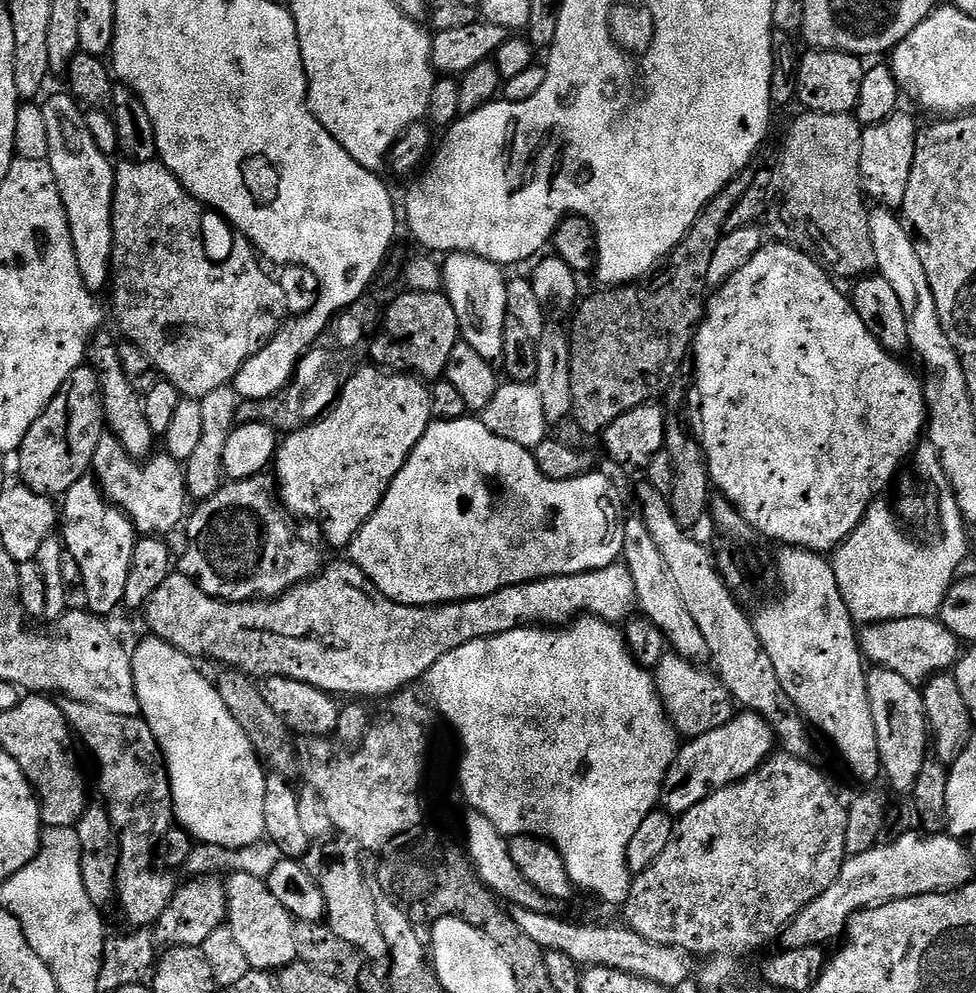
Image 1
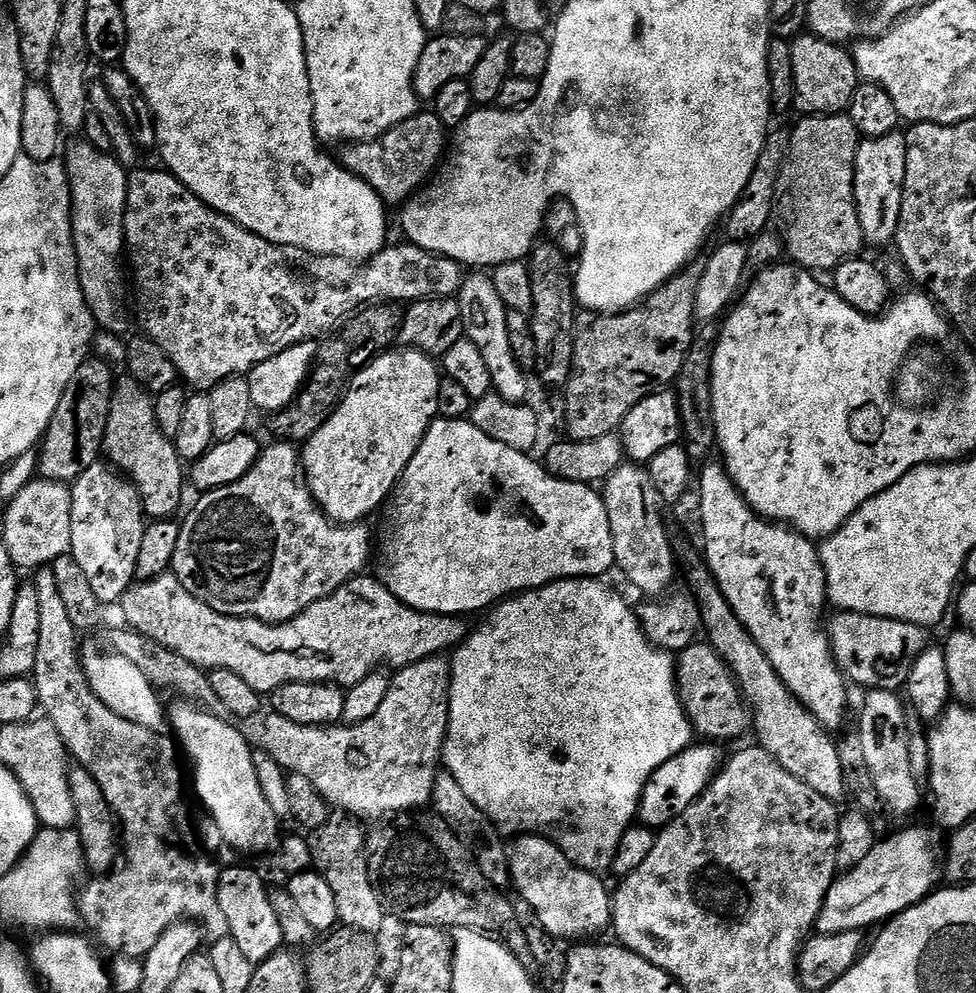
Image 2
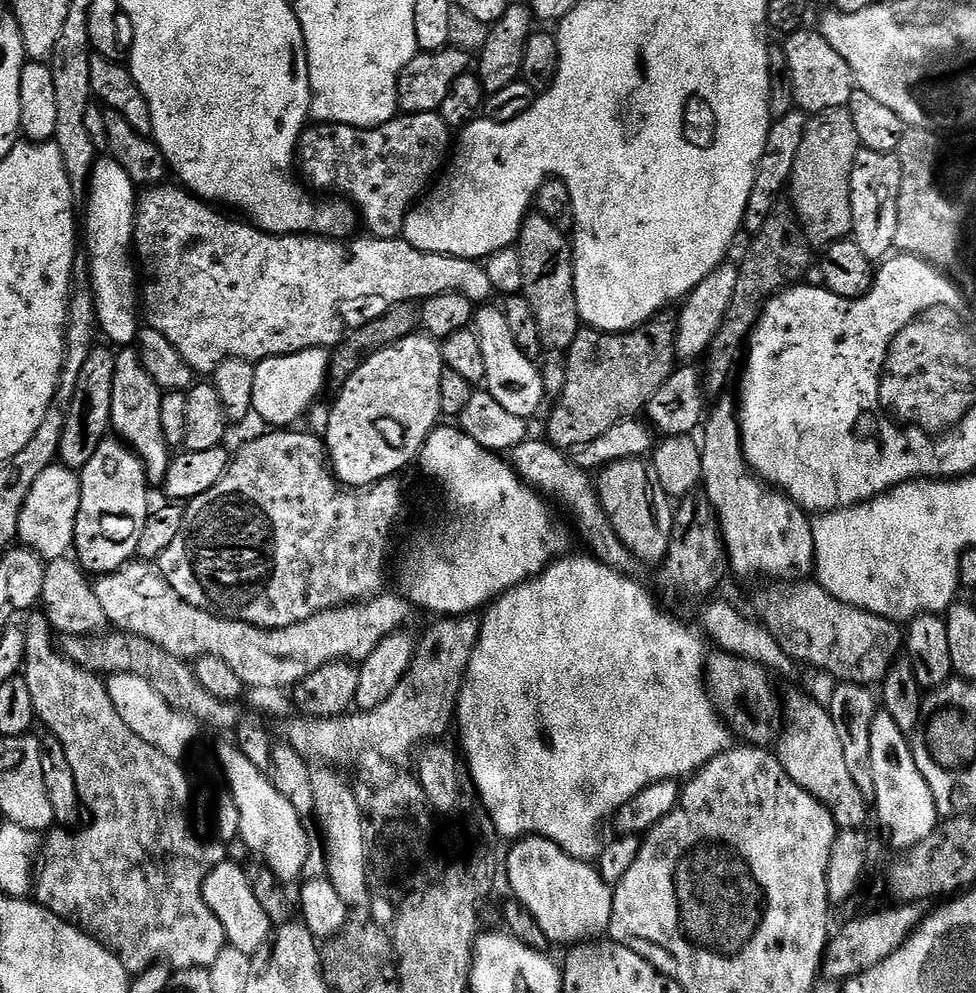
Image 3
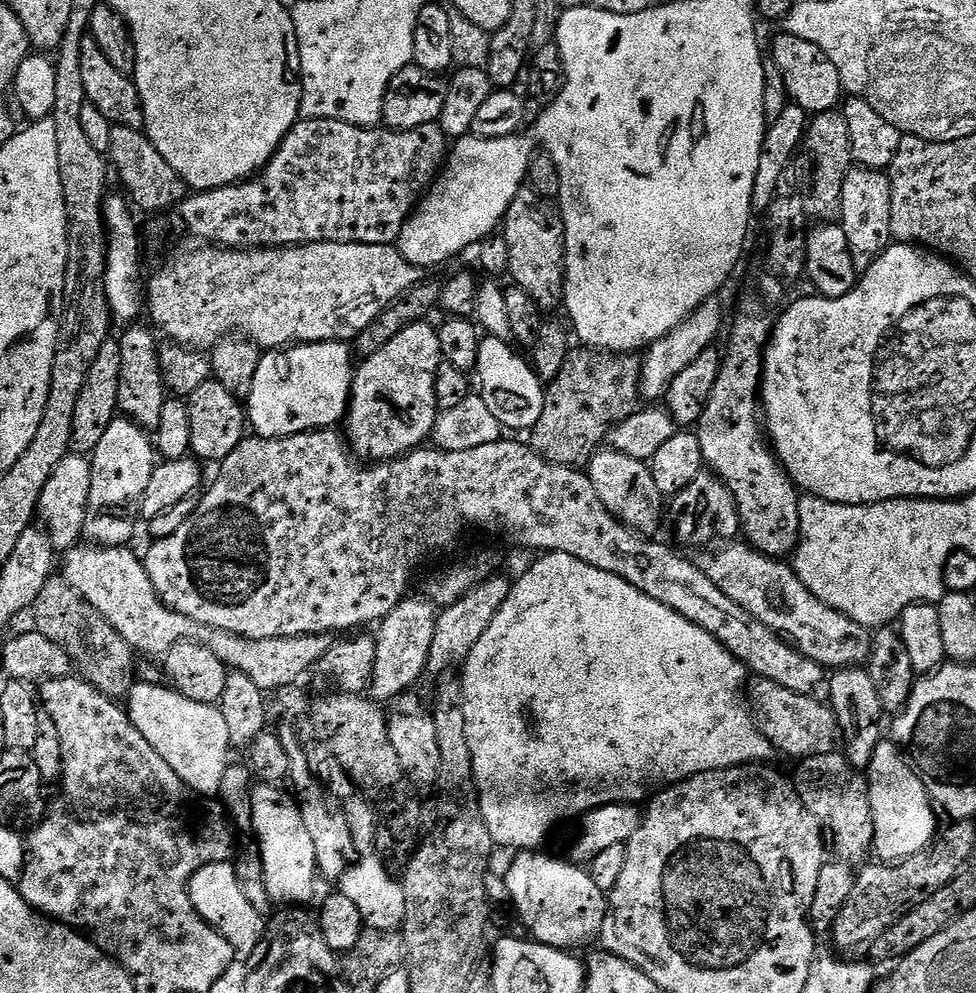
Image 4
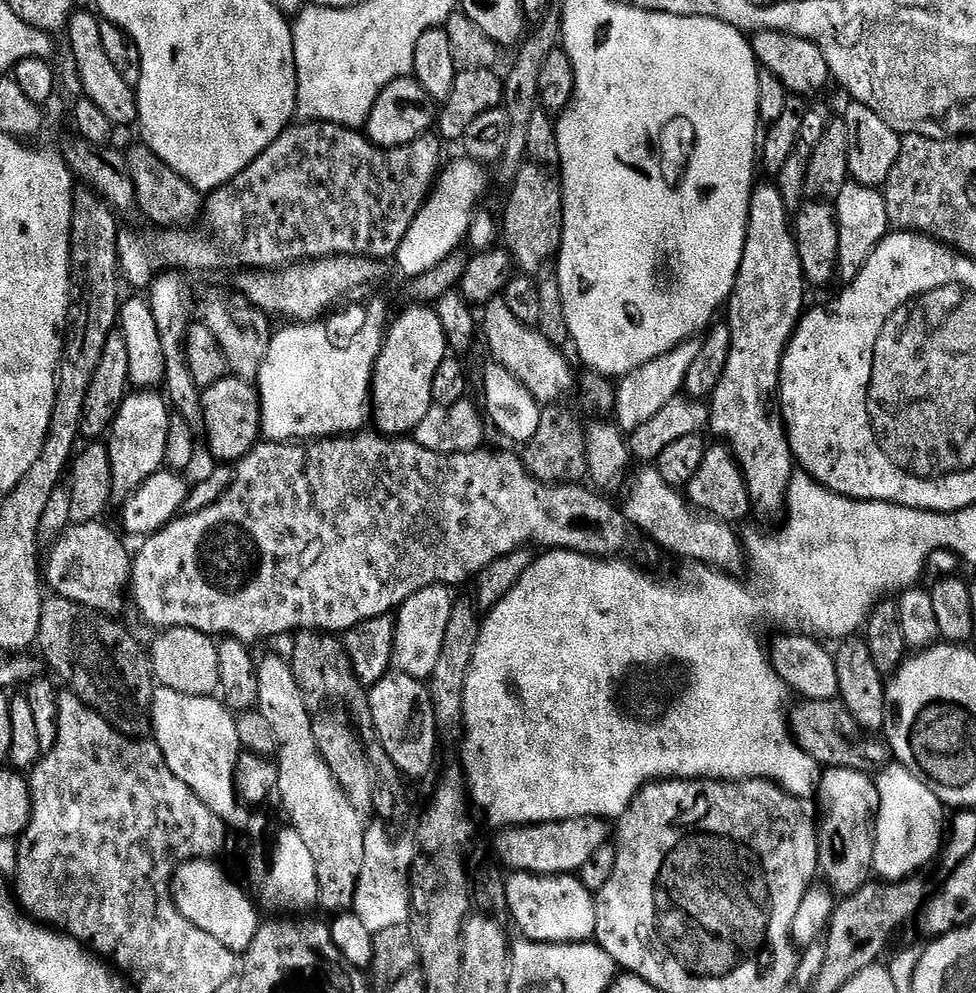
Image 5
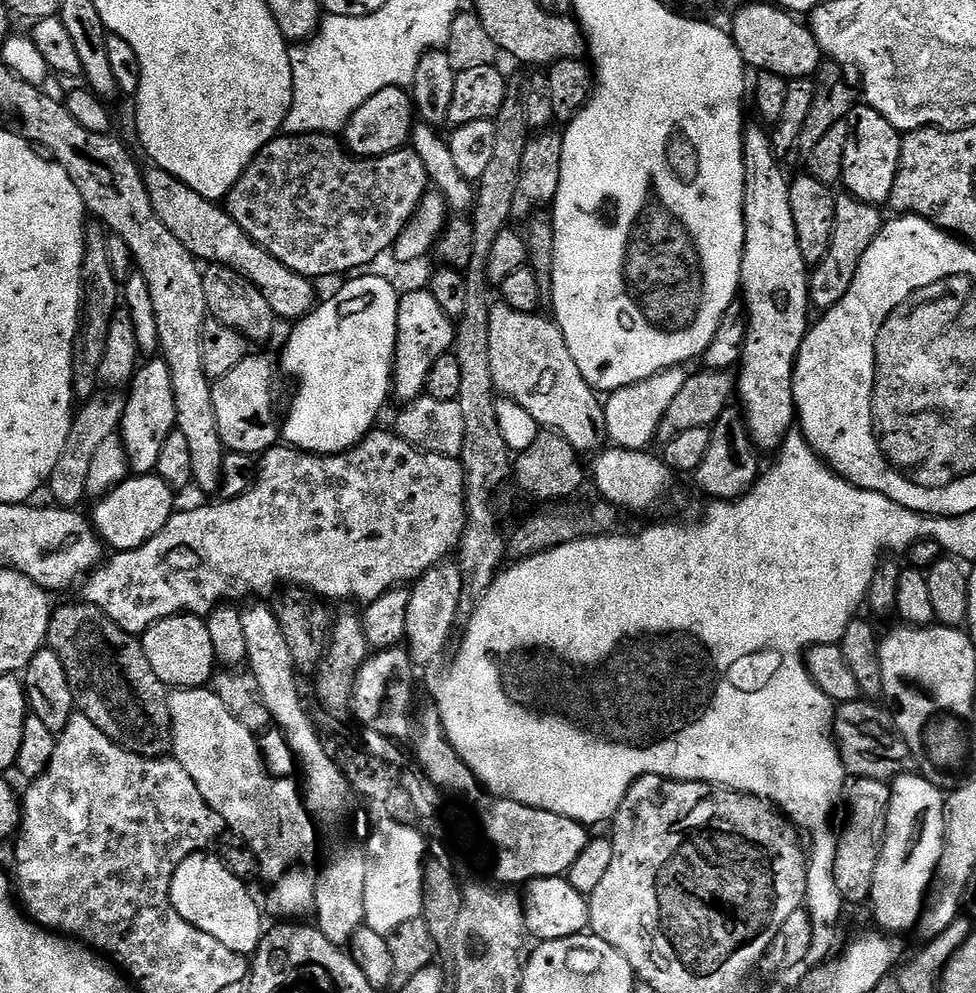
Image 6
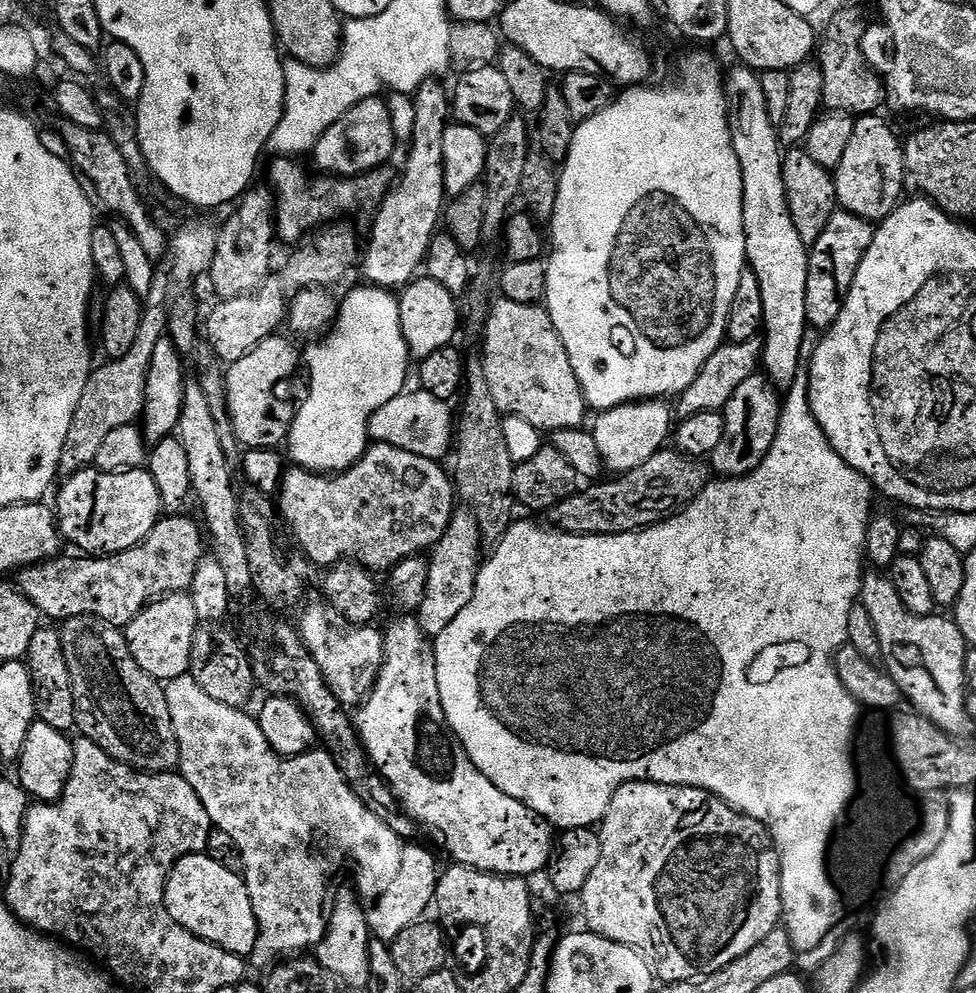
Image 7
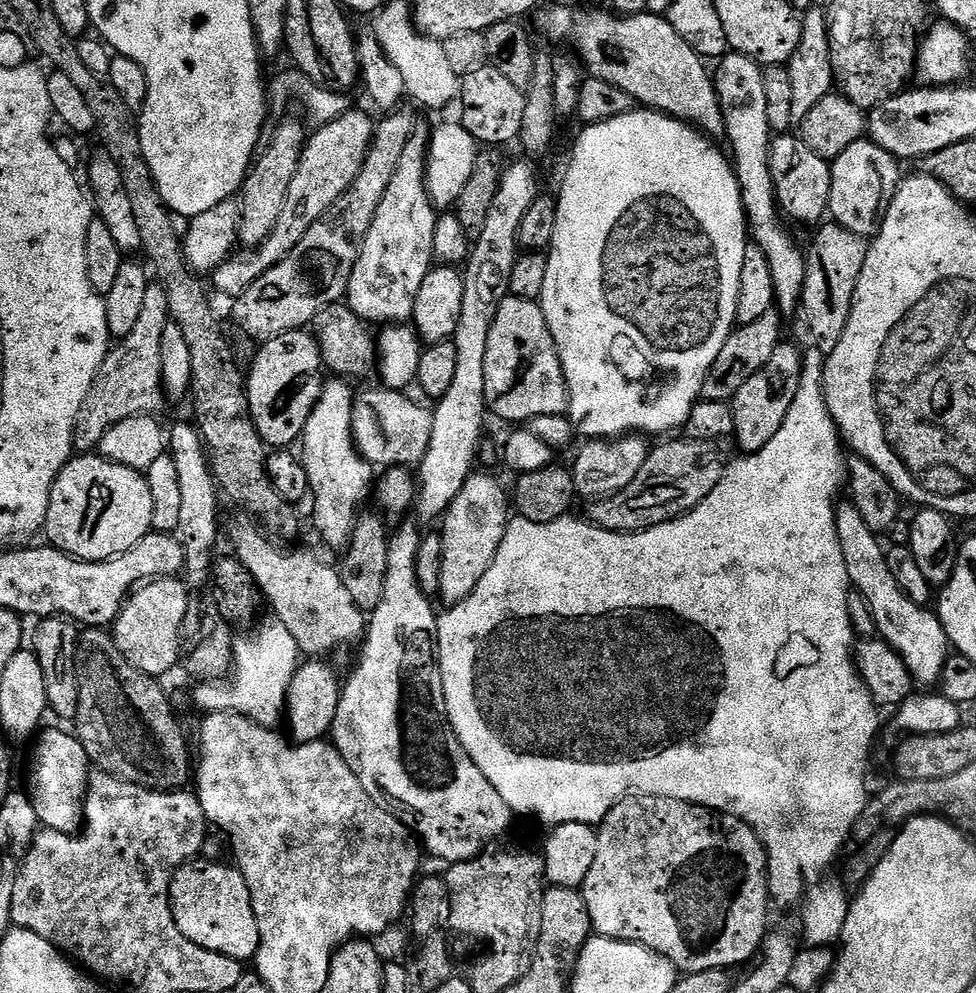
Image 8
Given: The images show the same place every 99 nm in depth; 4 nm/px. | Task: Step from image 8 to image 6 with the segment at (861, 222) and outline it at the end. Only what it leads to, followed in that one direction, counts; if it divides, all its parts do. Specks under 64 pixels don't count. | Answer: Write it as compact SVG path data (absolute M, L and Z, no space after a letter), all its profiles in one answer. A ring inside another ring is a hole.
M866 102L857 103L856 107L850 110L846 123L848 141L840 175L843 191L855 200L867 204L887 205L894 190L894 178L898 174L902 133L890 126L890 122L886 122L886 118L882 118L882 114L878 114L878 110L874 110Z

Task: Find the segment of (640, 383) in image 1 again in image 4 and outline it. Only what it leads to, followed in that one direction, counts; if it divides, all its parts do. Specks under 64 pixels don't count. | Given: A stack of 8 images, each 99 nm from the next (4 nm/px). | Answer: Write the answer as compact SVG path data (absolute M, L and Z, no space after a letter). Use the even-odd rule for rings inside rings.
M577 347L570 351L561 372L547 385L548 392L546 388L530 437L532 449L542 454L542 458L567 468L587 465L598 446L607 441L610 430L618 426L618 422L626 422L642 404L641 357L631 352L589 348Z

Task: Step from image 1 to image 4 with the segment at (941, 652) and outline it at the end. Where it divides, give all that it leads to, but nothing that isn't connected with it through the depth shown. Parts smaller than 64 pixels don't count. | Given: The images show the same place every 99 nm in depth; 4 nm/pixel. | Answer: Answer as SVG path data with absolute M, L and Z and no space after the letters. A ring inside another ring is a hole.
M728 542L721 548L724 548L721 552L713 551L713 556L703 561L702 567L710 582L714 582L726 598L738 602L742 610L758 618L764 626L777 632L808 658L814 658L826 670L851 668L867 661L873 633L814 598L791 563L757 552L747 542Z

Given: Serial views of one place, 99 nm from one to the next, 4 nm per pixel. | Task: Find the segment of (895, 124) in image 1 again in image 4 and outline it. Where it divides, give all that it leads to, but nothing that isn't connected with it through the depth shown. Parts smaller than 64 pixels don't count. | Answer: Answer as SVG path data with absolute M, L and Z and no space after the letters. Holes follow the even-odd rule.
M853 166L846 174L838 222L846 230L846 239L850 242L850 254L854 258L857 273L867 273L868 267L893 243L890 234L891 193L887 171Z

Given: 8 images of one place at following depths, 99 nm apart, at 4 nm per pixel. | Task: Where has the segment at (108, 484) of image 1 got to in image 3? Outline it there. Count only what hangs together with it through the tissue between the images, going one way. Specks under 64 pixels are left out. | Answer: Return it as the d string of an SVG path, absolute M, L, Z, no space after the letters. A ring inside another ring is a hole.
M124 346L116 352L114 362L114 390L110 397L111 431L123 440L132 453L144 464L144 473L148 476L149 485L163 485L166 470L170 470L174 452L168 447L166 438L162 438L162 398L165 393L146 374L142 358L135 347Z

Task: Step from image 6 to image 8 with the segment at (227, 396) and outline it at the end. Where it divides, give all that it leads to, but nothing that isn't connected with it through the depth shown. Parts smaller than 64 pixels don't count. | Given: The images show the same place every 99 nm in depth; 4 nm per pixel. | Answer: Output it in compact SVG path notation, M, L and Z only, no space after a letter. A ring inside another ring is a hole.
M308 330L286 332L271 337L259 345L252 365L246 368L246 391L248 393L248 409L258 434L265 445L272 450L288 450L292 443L299 441L304 435L304 427L322 394L326 383L326 369L320 359L320 351L316 345L315 335Z

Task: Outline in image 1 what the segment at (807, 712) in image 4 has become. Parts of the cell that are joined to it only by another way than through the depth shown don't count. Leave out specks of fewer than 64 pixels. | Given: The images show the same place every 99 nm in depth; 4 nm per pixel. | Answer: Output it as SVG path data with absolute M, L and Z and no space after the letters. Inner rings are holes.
M671 650L665 651L661 660L654 665L656 689L664 712L672 719L677 733L684 738L710 734L710 730L726 726L726 722L730 722L734 715L732 695L728 693L715 671L705 668Z

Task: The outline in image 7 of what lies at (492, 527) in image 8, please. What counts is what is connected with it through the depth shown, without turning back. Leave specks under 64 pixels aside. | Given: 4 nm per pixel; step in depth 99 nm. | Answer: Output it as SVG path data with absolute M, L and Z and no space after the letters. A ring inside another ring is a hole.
M467 510L453 511L452 521L430 552L430 578L426 582L426 594L422 598L422 606L418 609L418 619L422 630L429 638L435 638L466 610L466 602L474 598L476 576L480 573L482 555L480 556L482 537L476 520Z

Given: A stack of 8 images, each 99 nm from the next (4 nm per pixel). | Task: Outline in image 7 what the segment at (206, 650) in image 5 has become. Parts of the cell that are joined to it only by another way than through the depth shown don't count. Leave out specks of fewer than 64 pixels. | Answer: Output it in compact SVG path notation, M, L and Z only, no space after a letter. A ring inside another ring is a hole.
M176 593L143 608L123 629L123 634L130 646L130 654L134 654L134 662L154 679L167 682L189 675L196 633L201 624L191 595Z

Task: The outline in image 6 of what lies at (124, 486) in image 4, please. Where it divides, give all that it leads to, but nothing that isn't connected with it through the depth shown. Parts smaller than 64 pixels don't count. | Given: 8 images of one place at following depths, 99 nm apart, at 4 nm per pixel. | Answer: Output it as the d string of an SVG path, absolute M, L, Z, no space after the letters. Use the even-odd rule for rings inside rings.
M162 358L149 359L137 367L124 401L124 417L118 429L120 440L126 446L128 467L135 475L147 476L155 473L158 454L175 427L176 407L174 390L170 386L170 366L166 366Z

